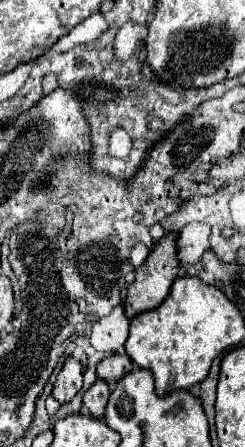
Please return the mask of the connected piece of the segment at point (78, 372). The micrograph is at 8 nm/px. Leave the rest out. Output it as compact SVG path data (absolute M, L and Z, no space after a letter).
M67 357L63 363L63 369L57 375L53 397L59 403L69 403L79 393L81 385L83 385L83 365L77 359Z

